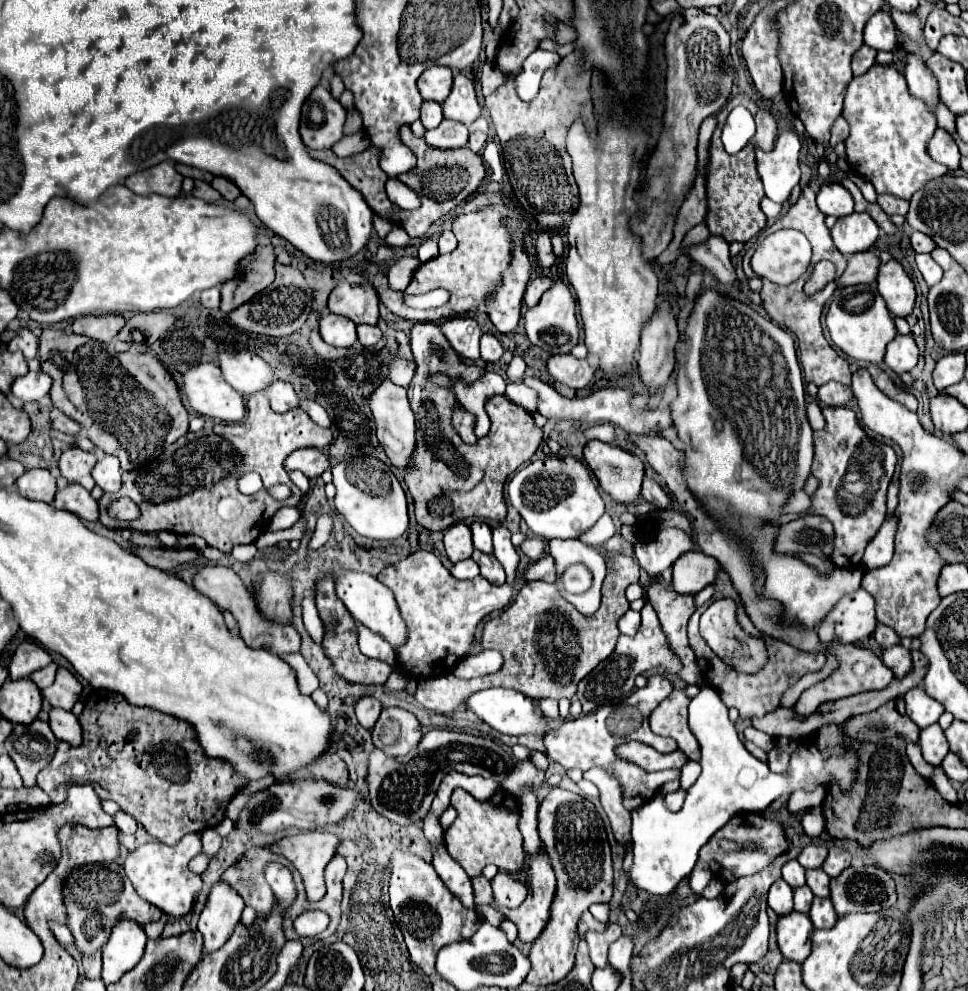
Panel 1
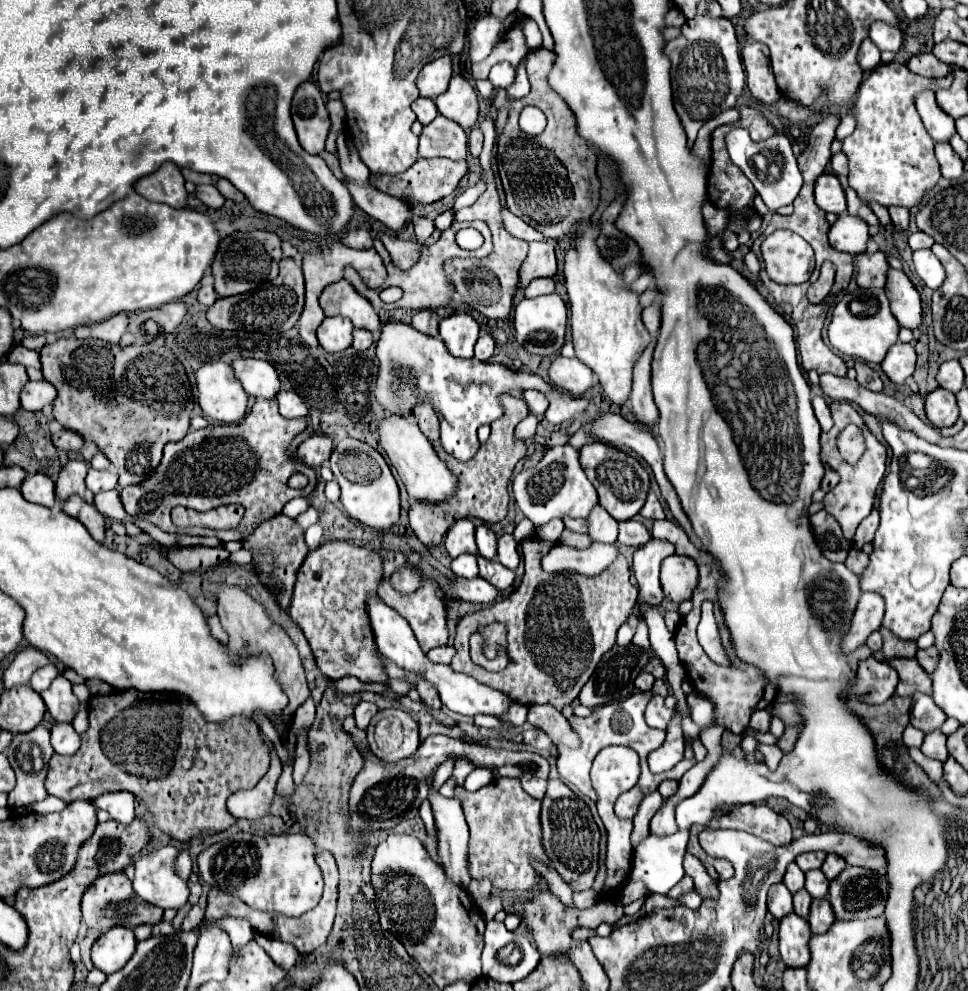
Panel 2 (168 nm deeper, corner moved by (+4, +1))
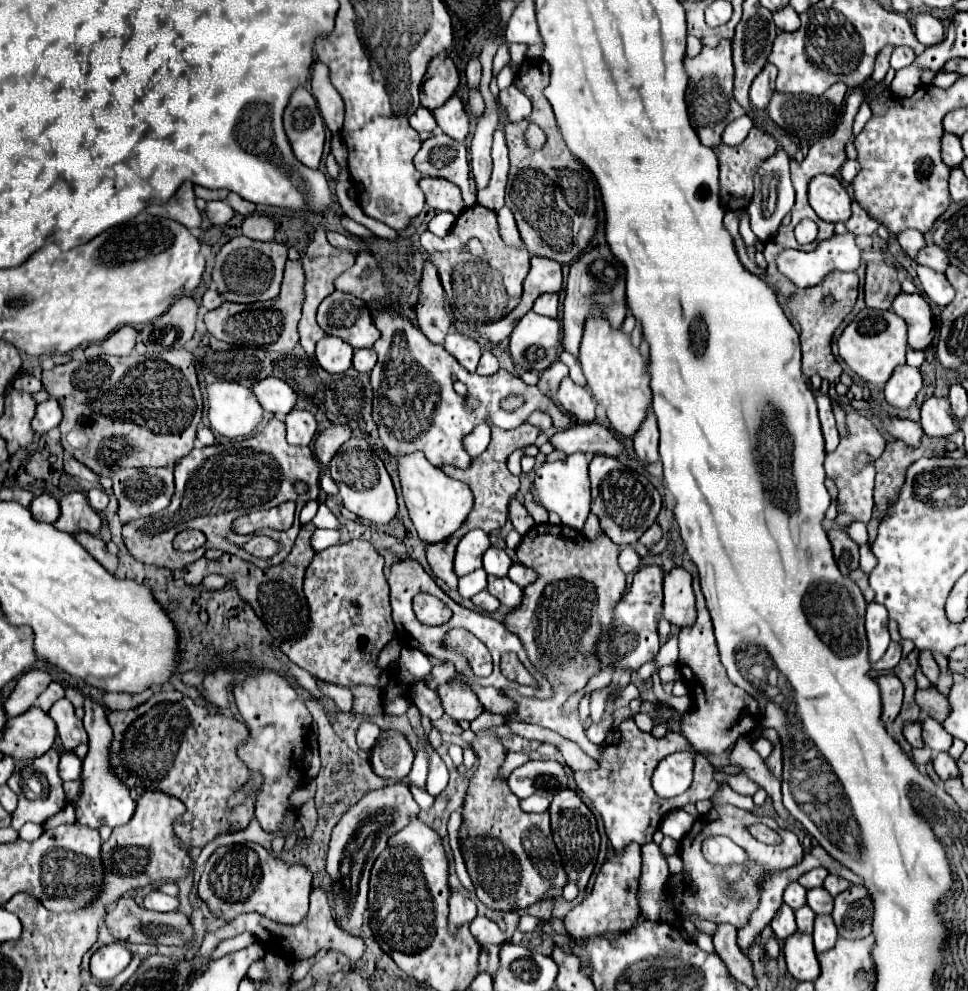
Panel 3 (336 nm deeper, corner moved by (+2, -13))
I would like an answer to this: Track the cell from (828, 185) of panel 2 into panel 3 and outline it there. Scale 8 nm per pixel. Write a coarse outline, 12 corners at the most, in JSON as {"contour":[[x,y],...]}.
{"contour":[[814,176],[810,206],[826,222],[850,218],[850,196],[834,176]]}

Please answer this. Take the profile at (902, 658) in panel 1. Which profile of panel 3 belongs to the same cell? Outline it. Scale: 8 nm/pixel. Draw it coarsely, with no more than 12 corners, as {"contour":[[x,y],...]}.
{"contour":[[934,686],[916,690],[916,704],[930,718],[944,722],[946,696]]}

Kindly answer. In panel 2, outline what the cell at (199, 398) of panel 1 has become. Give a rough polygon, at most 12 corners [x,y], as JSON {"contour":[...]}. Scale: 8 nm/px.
{"contour":[[226,362],[196,370],[198,402],[220,424],[240,422],[248,394]]}

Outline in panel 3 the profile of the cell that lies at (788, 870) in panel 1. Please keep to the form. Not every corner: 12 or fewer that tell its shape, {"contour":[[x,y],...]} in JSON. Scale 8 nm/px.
{"contour":[[792,882],[784,902],[798,910],[806,904],[806,888]]}

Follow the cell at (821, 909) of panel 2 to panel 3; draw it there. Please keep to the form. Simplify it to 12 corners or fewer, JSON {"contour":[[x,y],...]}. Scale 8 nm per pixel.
{"contour":[[816,916],[814,948],[830,950],[838,940],[832,916]]}

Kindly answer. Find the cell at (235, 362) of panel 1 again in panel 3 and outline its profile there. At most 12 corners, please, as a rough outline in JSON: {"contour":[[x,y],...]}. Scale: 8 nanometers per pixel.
{"contour":[[268,376],[252,384],[260,406],[286,416],[296,404],[284,380]]}

